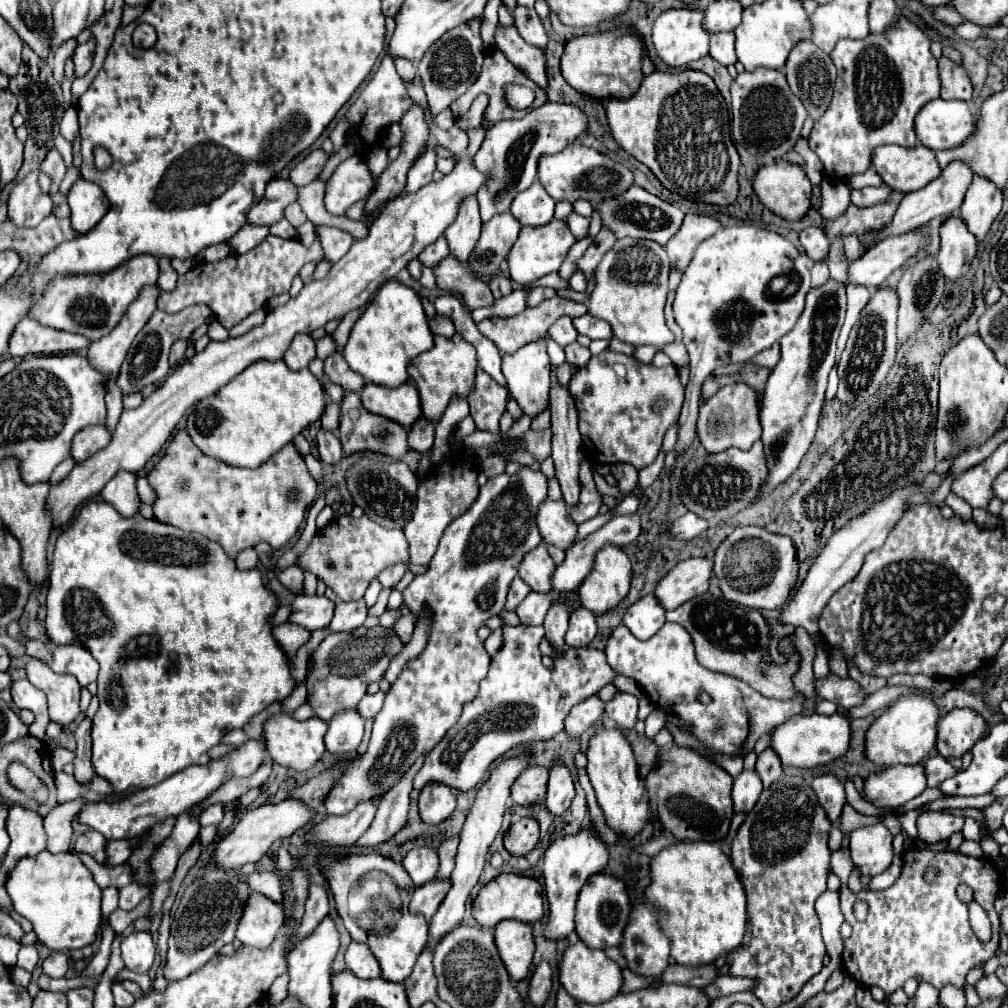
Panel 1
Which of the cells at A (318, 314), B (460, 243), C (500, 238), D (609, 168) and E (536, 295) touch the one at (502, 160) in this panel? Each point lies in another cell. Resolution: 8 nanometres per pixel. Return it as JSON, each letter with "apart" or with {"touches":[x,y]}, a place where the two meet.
{"A":{"touches":[479,168]},"B":{"touches":[479,208]},"C":{"touches":[495,214]},"D":{"touches":[551,153]},"E":"apart"}

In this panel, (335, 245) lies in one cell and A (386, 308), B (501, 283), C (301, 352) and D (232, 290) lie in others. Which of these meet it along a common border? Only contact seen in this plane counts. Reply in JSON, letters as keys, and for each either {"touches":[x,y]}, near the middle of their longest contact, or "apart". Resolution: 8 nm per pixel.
{"A":"apart","B":"apart","C":"apart","D":{"touches":[321,245]}}

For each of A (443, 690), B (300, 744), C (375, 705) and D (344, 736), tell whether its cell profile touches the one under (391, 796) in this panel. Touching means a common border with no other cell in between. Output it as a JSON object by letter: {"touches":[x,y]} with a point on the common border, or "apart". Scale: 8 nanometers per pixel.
{"A":{"touches":[402,775]},"B":"apart","C":"apart","D":"apart"}

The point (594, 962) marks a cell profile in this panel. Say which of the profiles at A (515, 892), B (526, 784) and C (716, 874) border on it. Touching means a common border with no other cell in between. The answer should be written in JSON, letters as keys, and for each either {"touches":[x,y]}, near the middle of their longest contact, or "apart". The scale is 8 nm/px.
{"A":"apart","B":"apart","C":"apart"}

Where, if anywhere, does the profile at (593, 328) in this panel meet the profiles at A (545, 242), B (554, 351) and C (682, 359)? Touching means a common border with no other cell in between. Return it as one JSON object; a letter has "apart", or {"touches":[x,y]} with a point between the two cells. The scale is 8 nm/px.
{"A":"apart","B":"apart","C":"apart"}

